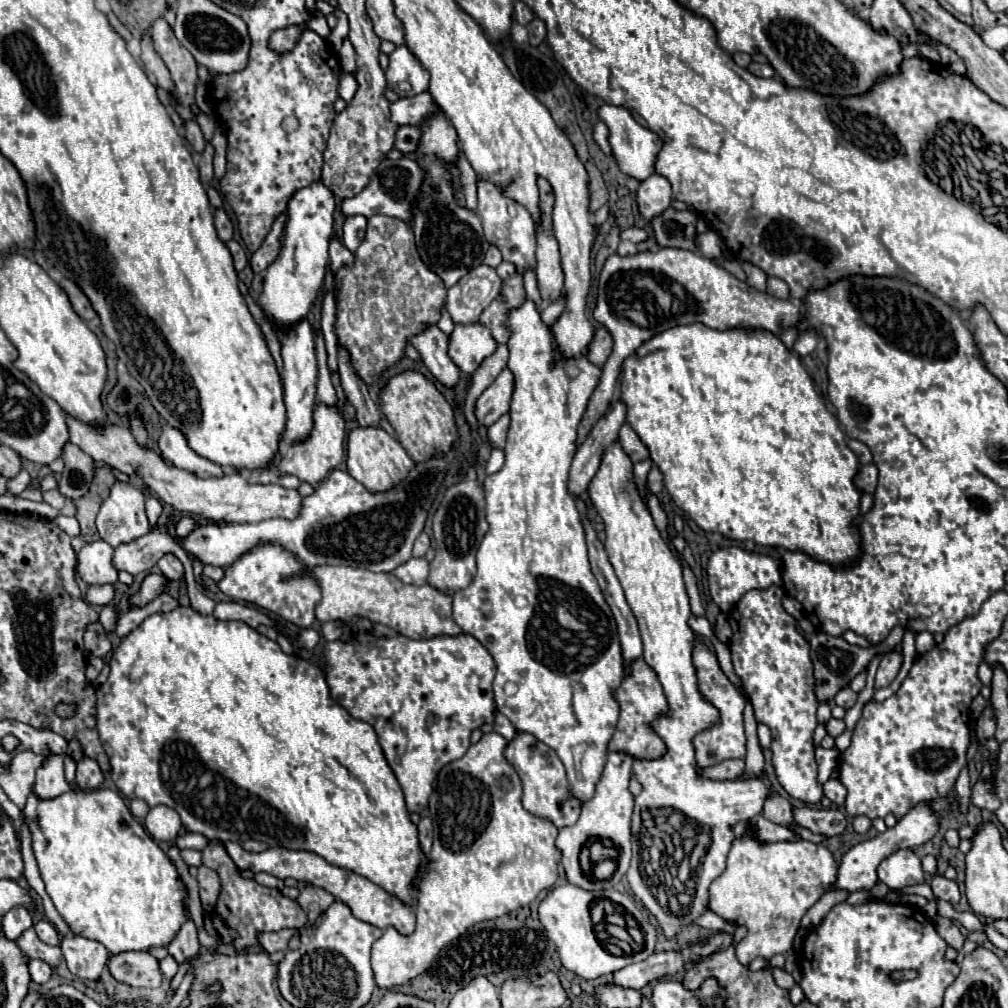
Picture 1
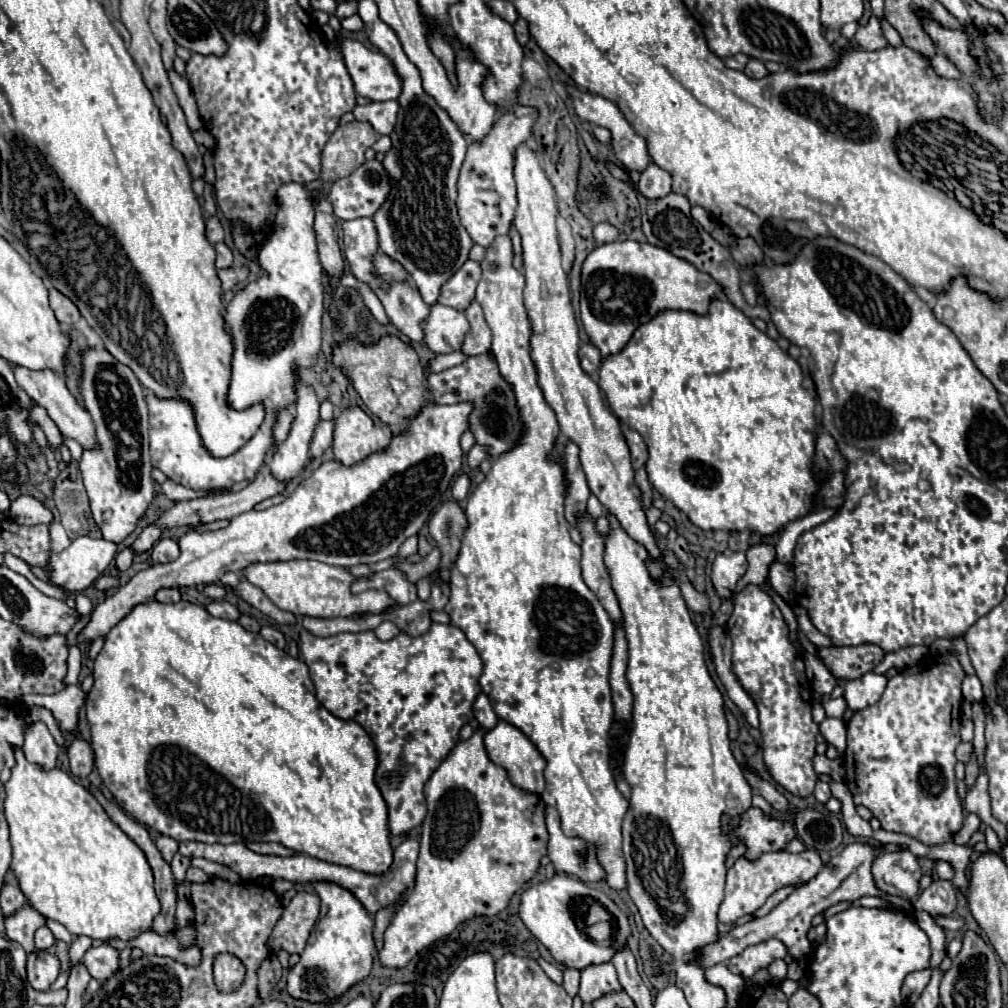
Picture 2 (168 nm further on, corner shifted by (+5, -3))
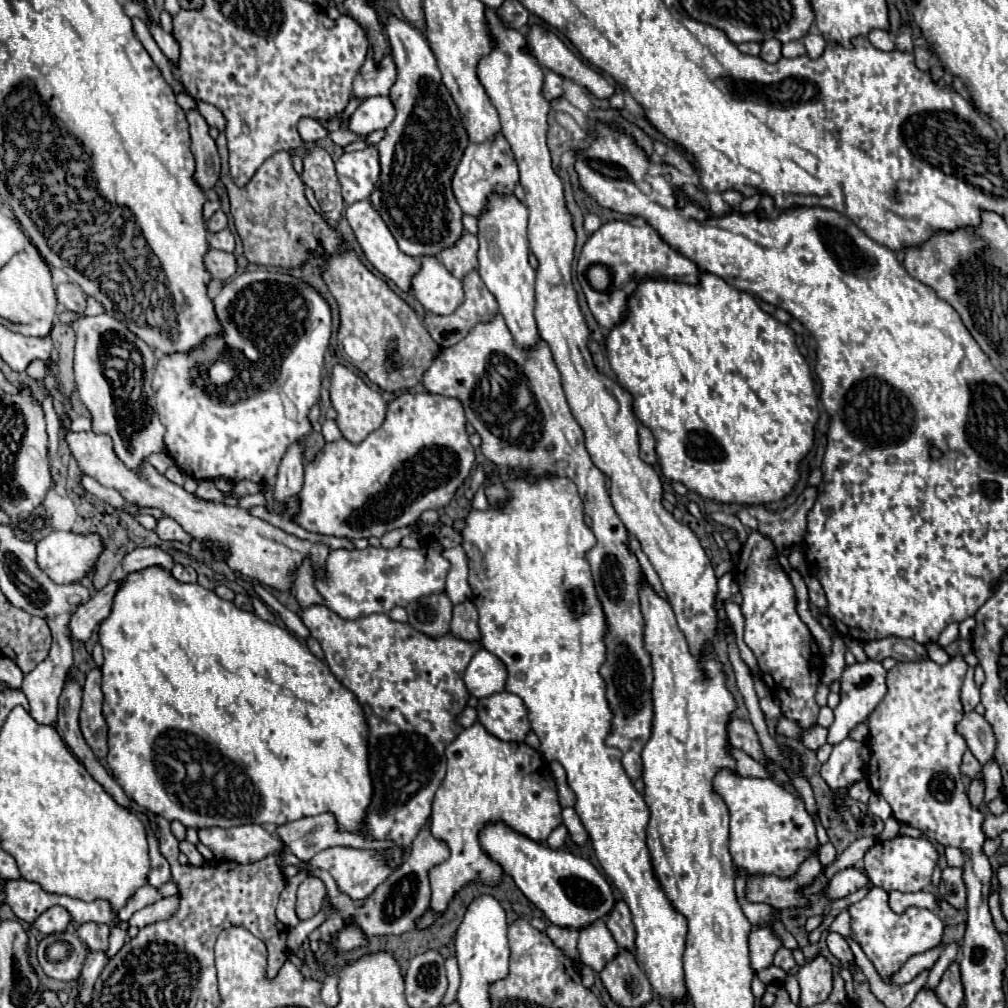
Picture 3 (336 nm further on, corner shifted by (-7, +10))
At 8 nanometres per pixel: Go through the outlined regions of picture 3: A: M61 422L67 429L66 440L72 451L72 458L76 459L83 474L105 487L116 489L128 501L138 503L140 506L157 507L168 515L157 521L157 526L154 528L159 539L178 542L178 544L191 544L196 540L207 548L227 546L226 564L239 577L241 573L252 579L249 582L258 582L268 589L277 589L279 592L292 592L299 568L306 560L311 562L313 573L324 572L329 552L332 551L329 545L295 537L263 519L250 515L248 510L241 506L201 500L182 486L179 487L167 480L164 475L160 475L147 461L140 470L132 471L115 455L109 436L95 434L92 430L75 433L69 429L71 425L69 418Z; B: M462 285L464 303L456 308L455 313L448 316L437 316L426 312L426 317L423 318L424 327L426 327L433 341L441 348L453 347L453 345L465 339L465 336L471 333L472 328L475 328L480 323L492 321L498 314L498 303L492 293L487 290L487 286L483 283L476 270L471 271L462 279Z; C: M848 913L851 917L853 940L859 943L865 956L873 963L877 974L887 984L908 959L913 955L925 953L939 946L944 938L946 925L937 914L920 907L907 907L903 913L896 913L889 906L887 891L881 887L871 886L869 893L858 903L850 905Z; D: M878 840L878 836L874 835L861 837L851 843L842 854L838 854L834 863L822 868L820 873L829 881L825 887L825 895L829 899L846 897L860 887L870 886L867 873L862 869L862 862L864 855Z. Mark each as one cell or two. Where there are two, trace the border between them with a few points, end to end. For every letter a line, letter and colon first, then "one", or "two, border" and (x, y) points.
A: two, border (167, 516), (171, 516), (194, 539)
B: one
C: one
D: two, border (861, 868), (852, 865), (847, 866), (837, 870), (828, 879)

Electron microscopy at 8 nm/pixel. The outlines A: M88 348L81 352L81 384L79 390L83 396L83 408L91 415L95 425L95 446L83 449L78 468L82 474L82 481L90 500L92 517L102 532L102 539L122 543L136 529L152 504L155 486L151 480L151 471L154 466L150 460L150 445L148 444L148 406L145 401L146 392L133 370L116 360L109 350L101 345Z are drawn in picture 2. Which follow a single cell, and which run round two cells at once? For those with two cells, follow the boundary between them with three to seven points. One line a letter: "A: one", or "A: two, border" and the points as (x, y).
A: one

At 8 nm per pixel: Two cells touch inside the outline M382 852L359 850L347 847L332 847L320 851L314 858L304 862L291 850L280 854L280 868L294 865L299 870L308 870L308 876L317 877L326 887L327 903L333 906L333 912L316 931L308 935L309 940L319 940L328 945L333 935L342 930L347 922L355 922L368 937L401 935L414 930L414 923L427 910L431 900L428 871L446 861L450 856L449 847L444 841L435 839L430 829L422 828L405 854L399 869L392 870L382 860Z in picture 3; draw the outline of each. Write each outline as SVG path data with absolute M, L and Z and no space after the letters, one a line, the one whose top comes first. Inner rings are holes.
M422 828L412 843L412 848L405 854L403 864L400 864L399 869L392 870L387 880L379 884L375 891L368 895L367 899L352 900L345 896L337 888L336 881L332 875L325 870L310 870L308 876L317 877L323 881L326 887L328 900L327 903L333 906L333 912L316 931L308 935L309 940L319 940L321 944L328 945L333 935L342 930L347 922L355 922L356 926L363 930L368 937L371 936L389 936L401 935L414 930L414 923L419 916L427 910L431 900L430 881L428 879L428 871L443 863L450 856L449 847L444 841L435 839L430 833L430 829Z
M332 847L331 849L320 851L318 855L314 855L314 858L304 862L299 857L296 857L291 850L288 850L280 854L278 864L280 868L294 865L299 870L325 870L332 875L334 881L336 881L337 888L343 895L352 900L363 900L367 899L368 895L371 895L371 892L379 887L379 884L384 883L392 872L391 867L388 867L382 860L382 854L382 852L370 850Z

